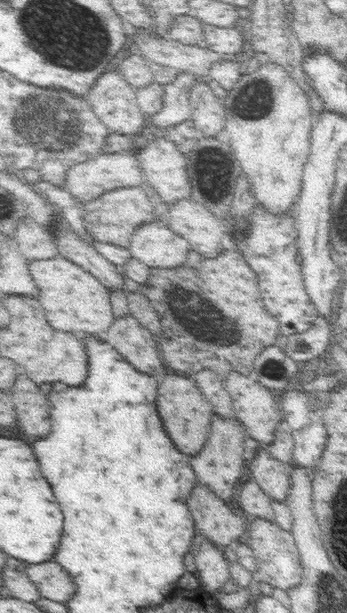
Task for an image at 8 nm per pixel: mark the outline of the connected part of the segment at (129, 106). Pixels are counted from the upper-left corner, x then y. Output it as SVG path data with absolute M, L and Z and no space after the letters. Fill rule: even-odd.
M104 72L86 94L96 116L108 130L136 134L144 126L144 116L136 104L132 86L118 72Z

